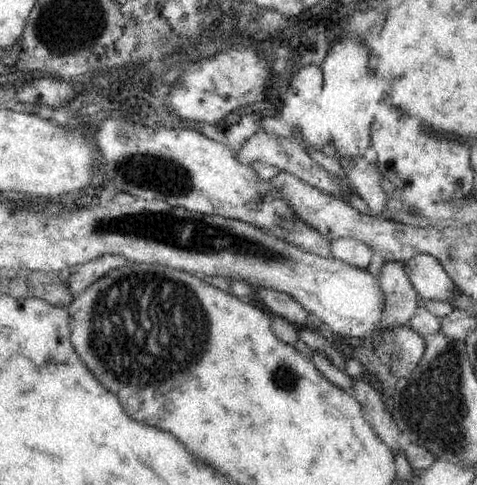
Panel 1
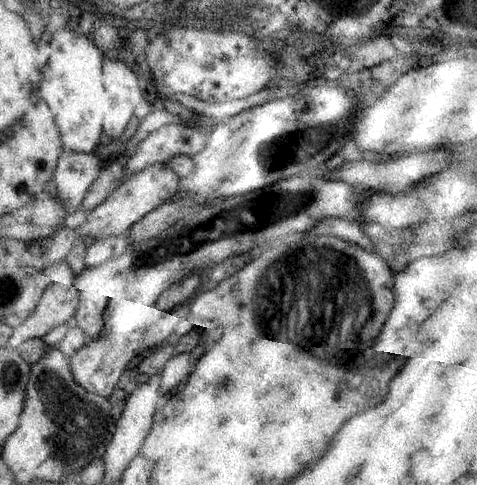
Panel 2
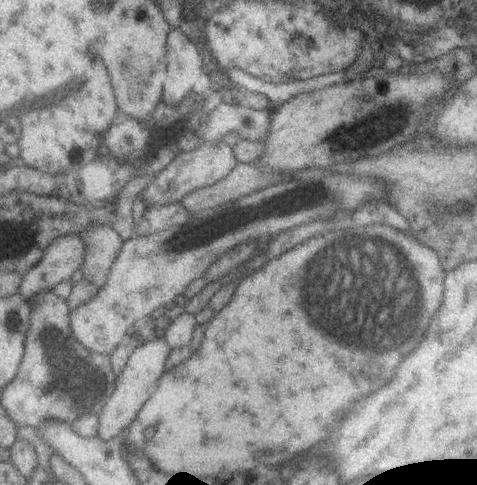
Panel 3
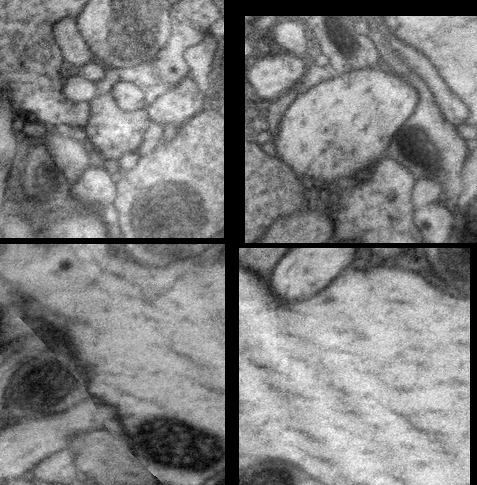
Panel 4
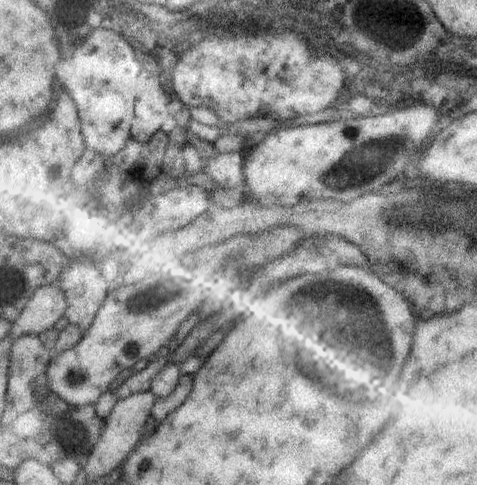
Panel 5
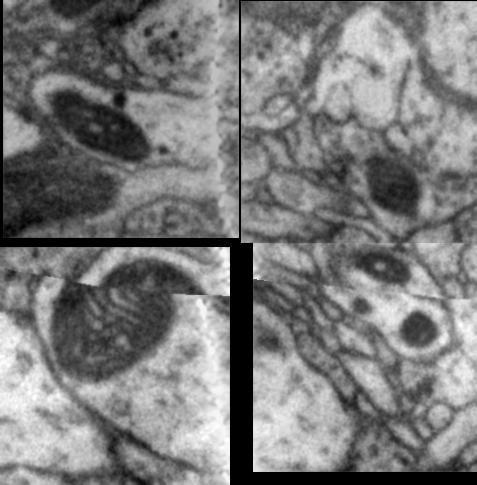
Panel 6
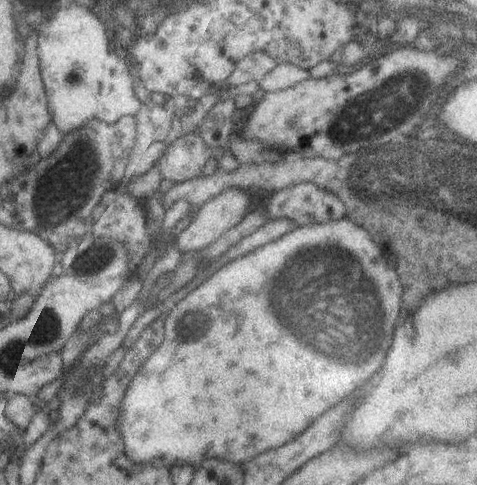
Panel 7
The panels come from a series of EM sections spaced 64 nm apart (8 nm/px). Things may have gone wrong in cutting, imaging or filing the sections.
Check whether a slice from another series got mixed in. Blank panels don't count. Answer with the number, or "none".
4

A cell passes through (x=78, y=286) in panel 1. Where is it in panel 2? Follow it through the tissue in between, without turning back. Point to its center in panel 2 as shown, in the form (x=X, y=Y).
(x=351, y=232)

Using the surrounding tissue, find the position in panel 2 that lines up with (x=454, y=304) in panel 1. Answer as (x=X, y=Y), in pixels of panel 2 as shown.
(x=39, y=331)

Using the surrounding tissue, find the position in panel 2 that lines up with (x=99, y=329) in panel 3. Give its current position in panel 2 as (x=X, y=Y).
(x=95, y=371)

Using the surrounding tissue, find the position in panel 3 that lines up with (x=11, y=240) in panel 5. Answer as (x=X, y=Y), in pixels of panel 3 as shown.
(x=25, y=193)

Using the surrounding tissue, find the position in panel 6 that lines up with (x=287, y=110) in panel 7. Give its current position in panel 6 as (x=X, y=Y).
(x=179, y=118)

